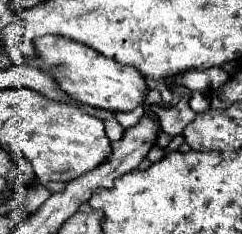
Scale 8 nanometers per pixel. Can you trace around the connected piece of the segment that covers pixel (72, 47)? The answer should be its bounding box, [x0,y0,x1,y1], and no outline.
[36,37,150,113]

